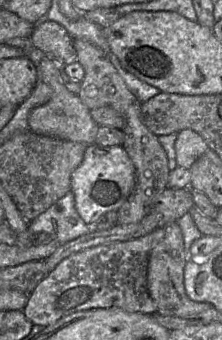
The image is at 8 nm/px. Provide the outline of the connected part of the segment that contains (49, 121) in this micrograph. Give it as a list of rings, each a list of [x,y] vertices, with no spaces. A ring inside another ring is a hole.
[[[44,56],[39,62],[39,75],[43,83],[52,89],[51,99],[44,105],[34,107],[28,115],[29,129],[40,135],[63,140],[93,144],[99,125],[91,117],[91,110],[80,100],[78,95],[70,92],[62,83],[61,69],[54,59]]]

